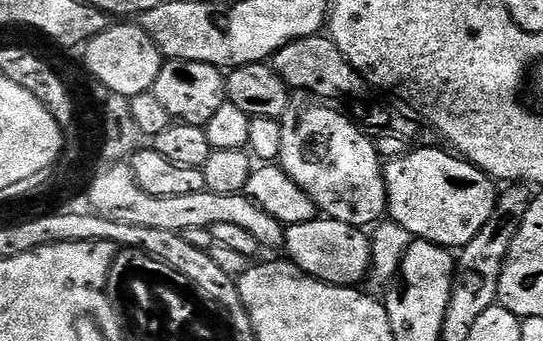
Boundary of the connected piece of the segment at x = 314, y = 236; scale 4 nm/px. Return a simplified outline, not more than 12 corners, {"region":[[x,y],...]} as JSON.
{"region":[[348,221],[286,226],[286,256],[330,285],[371,273],[371,237]]}

